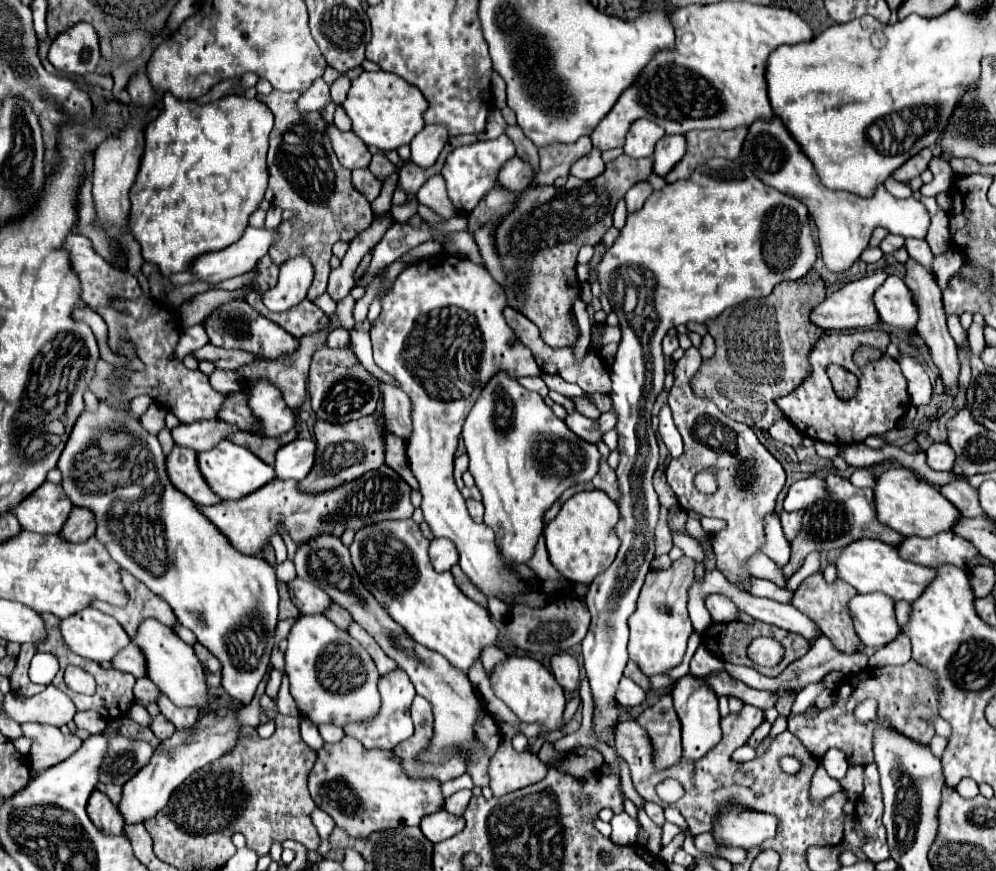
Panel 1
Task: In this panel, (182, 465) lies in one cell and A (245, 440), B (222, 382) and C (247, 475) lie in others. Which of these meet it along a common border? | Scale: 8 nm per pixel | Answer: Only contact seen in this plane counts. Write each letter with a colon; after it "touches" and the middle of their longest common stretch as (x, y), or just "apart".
A: apart
B: apart
C: touches (205, 479)

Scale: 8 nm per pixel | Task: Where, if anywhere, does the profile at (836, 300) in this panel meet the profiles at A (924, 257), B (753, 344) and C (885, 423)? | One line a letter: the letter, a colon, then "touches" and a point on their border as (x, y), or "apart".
A: apart
B: touches (809, 314)
C: touches (858, 328)

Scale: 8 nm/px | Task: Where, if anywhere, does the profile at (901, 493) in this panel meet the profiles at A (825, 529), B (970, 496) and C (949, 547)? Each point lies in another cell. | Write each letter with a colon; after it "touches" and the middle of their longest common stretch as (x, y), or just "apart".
A: touches (886, 525)
B: touches (949, 501)
C: touches (927, 537)

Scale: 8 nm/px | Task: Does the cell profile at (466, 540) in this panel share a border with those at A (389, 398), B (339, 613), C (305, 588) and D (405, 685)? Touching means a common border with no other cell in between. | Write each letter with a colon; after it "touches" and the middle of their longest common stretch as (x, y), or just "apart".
A: touches (410, 409)
B: apart
C: apart
D: apart

